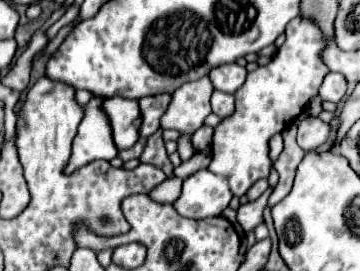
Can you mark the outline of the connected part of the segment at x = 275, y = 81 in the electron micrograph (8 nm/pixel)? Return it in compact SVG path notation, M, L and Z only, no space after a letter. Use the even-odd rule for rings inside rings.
M297 16L287 26L285 34L287 40L273 60L267 66L259 66L255 72L249 72L245 84L235 92L233 116L215 126L209 170L225 176L235 196L243 196L253 182L269 176L269 138L285 130L305 110L307 102L317 94L325 74L329 72L319 58L323 50L323 34L315 22Z

